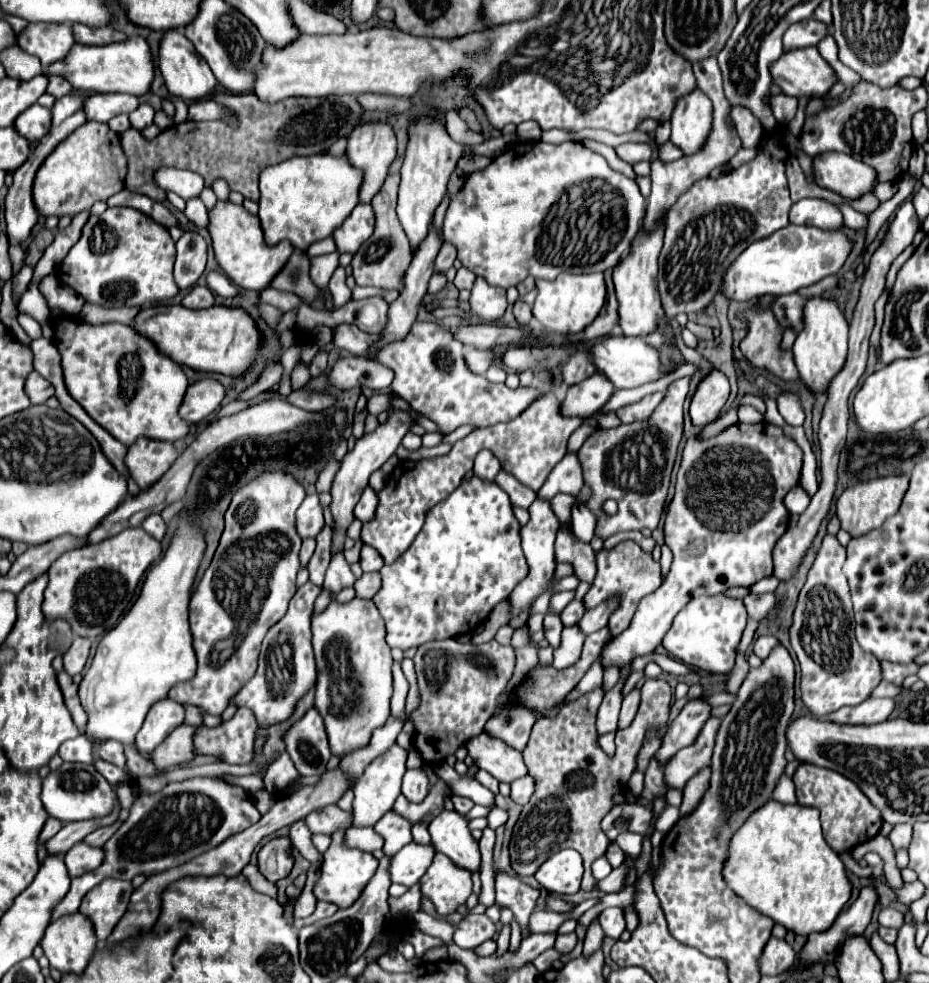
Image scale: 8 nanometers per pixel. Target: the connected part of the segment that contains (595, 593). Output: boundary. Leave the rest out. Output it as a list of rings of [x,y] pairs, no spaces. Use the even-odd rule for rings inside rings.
[[[625,540],[617,544],[613,550],[601,550],[597,554],[597,576],[583,602],[587,610],[593,610],[599,602],[607,602],[607,598],[619,598],[619,610],[611,614],[611,622],[609,622],[611,634],[619,636],[629,626],[639,600],[651,594],[661,582],[663,582],[661,564],[655,562],[649,552],[643,552],[639,544],[635,544],[633,540]]]

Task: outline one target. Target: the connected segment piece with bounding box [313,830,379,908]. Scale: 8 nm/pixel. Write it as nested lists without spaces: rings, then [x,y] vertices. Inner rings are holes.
[[[335,830],[335,836],[329,850],[323,854],[323,864],[321,864],[321,878],[315,884],[315,896],[319,900],[327,900],[337,904],[339,908],[347,908],[351,906],[363,892],[363,888],[367,886],[367,882],[371,880],[371,876],[375,874],[379,860],[371,854],[371,852],[363,852],[357,848],[349,848],[345,844],[345,832],[347,830]]]

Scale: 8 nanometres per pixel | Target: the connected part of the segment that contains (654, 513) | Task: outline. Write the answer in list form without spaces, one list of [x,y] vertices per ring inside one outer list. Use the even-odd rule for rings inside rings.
[[[691,376],[677,378],[669,384],[663,402],[655,408],[651,418],[643,422],[619,424],[617,428],[603,430],[595,428],[595,432],[585,440],[581,450],[577,452],[585,486],[591,490],[591,498],[587,500],[587,508],[597,518],[595,536],[607,540],[613,534],[627,530],[655,530],[661,514],[665,512],[665,498],[671,482],[671,470],[677,458],[679,440],[683,434],[683,402],[689,394]],[[605,500],[617,500],[617,514],[601,514],[601,506]]]

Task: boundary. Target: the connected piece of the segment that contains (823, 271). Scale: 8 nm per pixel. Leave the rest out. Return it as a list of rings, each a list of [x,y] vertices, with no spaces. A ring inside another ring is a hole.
[[[789,224],[769,238],[753,242],[727,270],[723,292],[731,300],[747,302],[763,294],[791,294],[803,286],[811,286],[825,276],[837,274],[853,250],[851,238],[843,230],[819,230],[813,226]]]

